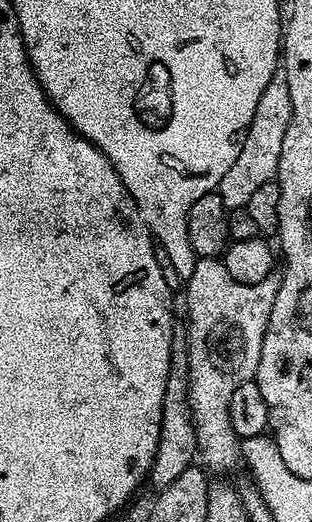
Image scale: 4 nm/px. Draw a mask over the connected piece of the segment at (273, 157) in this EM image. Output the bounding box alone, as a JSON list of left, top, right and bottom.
[216,66,292,211]

